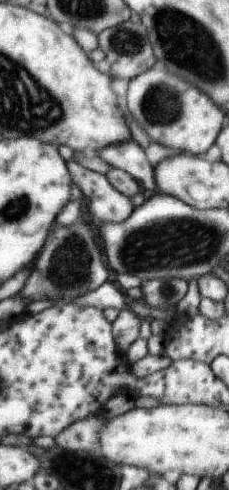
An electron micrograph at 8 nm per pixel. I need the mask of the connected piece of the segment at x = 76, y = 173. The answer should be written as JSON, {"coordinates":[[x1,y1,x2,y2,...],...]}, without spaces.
{"coordinates":[[67,162,71,183,87,200,87,210,93,220,101,223,118,223,132,211,129,199,106,179,104,174,84,168,76,162]]}

